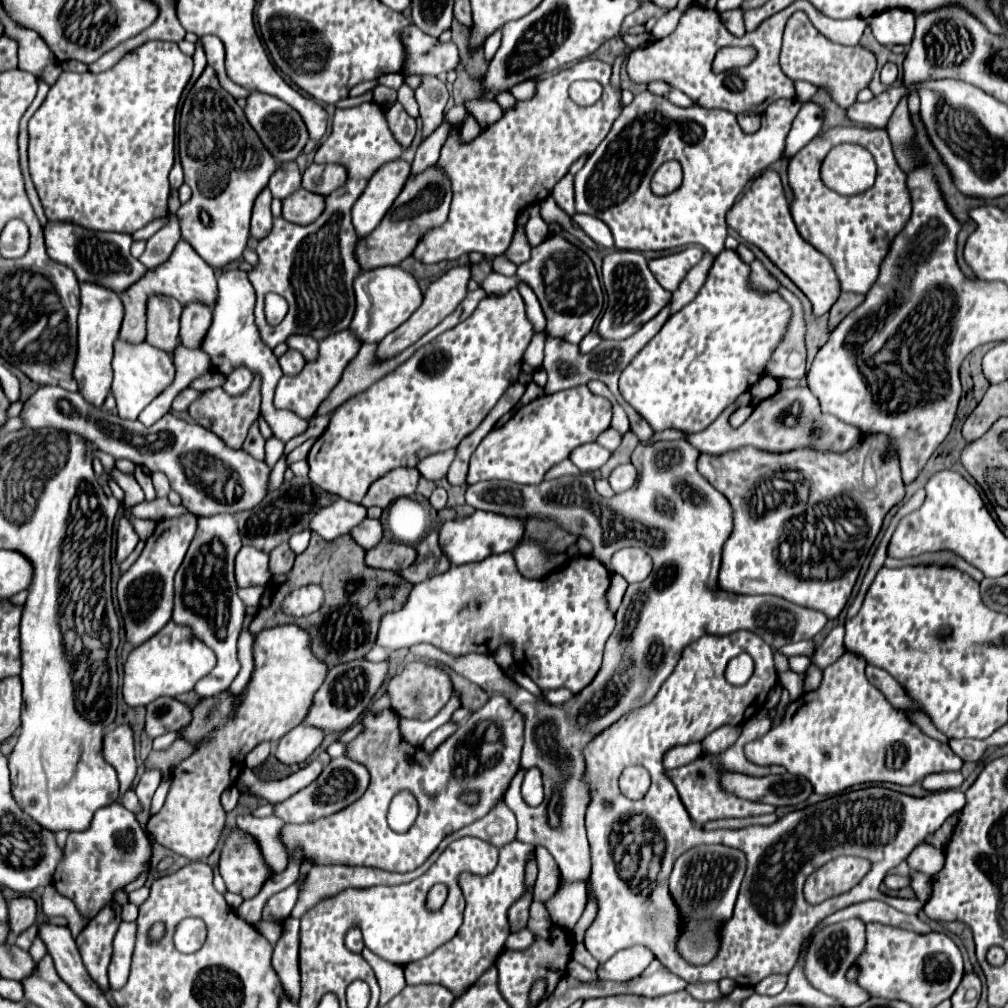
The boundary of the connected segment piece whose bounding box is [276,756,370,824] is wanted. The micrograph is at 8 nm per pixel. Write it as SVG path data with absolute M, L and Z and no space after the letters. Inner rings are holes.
M346 756L336 758L324 768L324 772L316 780L316 784L304 788L304 792L298 792L296 796L288 798L286 802L276 804L276 816L280 816L284 822L292 822L292 824L306 824L306 822L326 818L330 814L344 810L346 806L354 804L356 800L360 800L362 794L366 792L368 784L370 784L370 774L360 762L354 762Z

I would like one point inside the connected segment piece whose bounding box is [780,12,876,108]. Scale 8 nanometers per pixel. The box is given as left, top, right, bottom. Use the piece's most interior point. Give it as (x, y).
(806, 55)

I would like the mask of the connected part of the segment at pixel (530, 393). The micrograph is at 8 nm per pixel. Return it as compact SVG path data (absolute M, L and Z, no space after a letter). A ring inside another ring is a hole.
M534 380L526 386L526 392L524 392L524 396L522 396L522 404L528 404L530 400L534 400L534 398L538 398L538 396L542 396L544 394L544 388L542 386L538 386Z

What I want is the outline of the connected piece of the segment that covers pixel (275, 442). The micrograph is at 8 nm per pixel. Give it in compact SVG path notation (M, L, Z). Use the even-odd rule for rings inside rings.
M274 436L268 438L266 440L266 458L264 458L266 466L272 468L282 458L282 454L284 454L284 442L278 440L278 438L274 438Z

